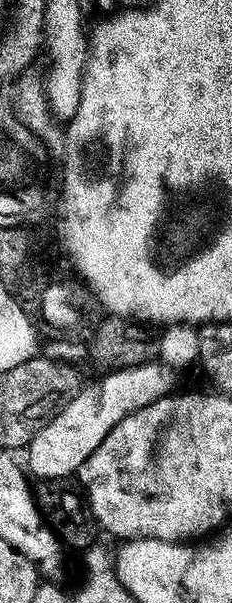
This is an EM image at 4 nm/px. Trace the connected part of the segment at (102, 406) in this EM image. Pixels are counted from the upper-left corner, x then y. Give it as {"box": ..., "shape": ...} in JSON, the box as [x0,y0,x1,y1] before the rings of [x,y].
{"box":[25,359,176,479],"shape":[[[152,359],[143,365],[134,365],[128,369],[119,369],[106,374],[103,382],[95,381],[84,384],[77,396],[71,398],[59,412],[39,429],[25,450],[26,468],[39,479],[56,479],[78,474],[81,468],[101,447],[105,435],[113,431],[121,419],[141,411],[141,407],[149,407],[149,403],[157,403],[157,399],[168,396],[175,385],[176,370]]]}

